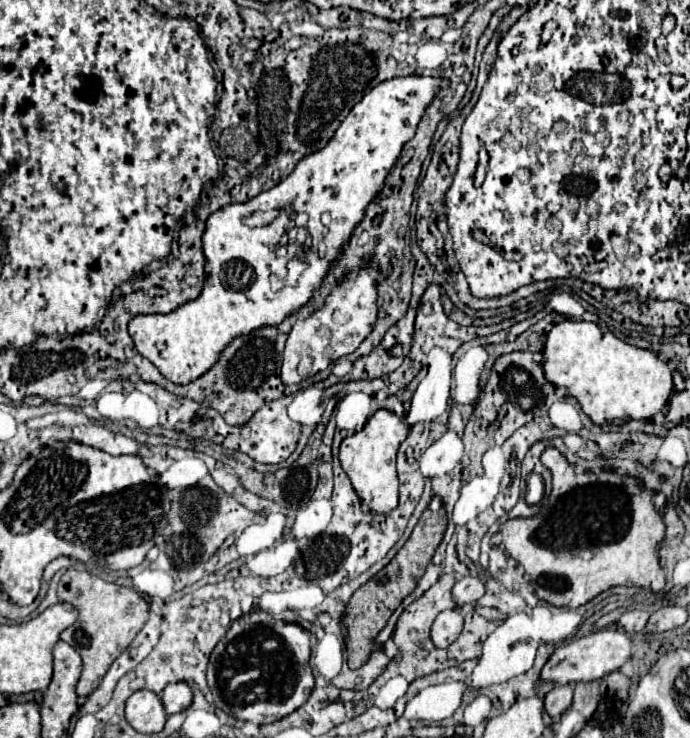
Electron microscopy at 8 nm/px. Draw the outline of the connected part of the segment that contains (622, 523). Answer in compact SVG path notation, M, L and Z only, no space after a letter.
M551 446L543 450L541 462L553 474L553 492L549 500L541 506L539 514L531 518L513 518L501 524L503 548L525 570L535 594L555 606L579 608L613 586L639 586L651 588L653 592L663 590L665 572L659 566L657 546L665 536L665 524L663 516L653 508L651 492L645 490L639 480L619 476L613 470L603 470L597 476L591 472L577 474L565 456Z

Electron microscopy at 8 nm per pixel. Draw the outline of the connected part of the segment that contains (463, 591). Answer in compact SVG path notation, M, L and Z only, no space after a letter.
M465 576L453 586L453 602L461 608L465 604L475 604L485 594L485 584L477 576Z

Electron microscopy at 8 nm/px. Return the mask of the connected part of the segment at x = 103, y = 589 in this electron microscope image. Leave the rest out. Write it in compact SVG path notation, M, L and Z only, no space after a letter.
M73 568L61 576L57 594L59 602L69 602L79 610L77 622L61 632L61 640L73 648L79 648L79 654L83 658L83 672L77 684L77 694L89 696L101 684L113 660L131 644L131 640L147 622L149 604L133 588L109 584L101 578L89 576L87 572L77 572Z

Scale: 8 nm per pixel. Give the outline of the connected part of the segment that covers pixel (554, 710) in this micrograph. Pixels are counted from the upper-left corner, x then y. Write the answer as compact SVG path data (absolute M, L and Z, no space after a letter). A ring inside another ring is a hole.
M569 684L565 686L555 686L547 696L545 696L545 712L553 718L559 720L559 716L571 706L573 702L573 688Z

